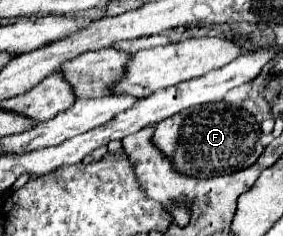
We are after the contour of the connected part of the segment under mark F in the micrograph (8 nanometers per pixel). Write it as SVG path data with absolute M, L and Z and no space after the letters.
M203 104L191 108L191 114L179 112L155 126L153 146L167 156L173 170L195 178L215 178L215 174L233 174L251 166L263 152L261 128L253 114L223 104Z

